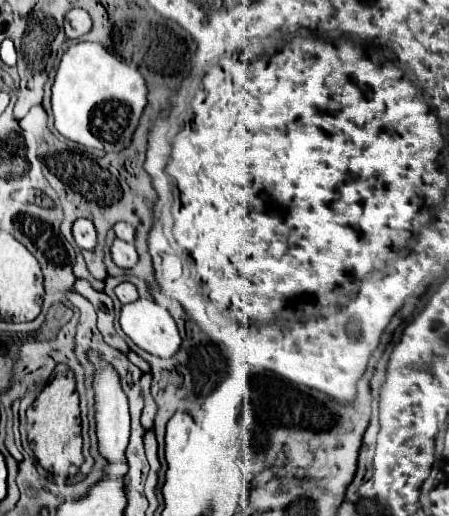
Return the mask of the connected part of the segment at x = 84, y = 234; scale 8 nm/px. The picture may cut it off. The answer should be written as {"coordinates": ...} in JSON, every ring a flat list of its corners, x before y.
{"coordinates":[[84,218,76,220,72,232,74,232,76,244,82,250,94,250,96,248,96,244,98,244,98,240,96,240,96,228,94,228,94,224,90,220,84,220]]}

